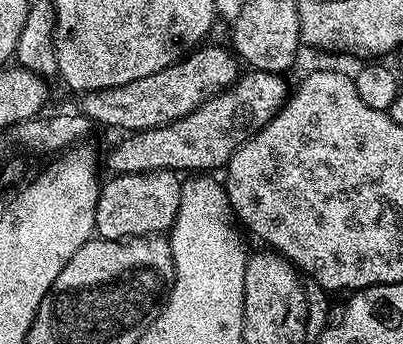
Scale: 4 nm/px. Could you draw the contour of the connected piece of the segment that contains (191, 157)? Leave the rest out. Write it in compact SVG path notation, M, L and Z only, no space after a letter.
M248 70L245 74L242 74L238 79L236 79L235 84L231 87L228 87L225 91L220 91L219 94L215 95L214 98L209 101L202 103L200 107L195 109L193 113L187 115L183 119L178 119L173 121L169 125L164 127L155 127L151 131L141 131L138 133L128 134L126 137L123 137L123 140L112 149L111 152L107 155L107 167L110 170L110 174L114 175L125 175L131 173L141 173L142 171L156 171L157 169L165 169L166 171L173 171L176 173L215 173L215 170L226 168L227 162L233 157L233 153L237 153L237 149L243 144L246 139L251 138L251 136L257 134L259 130L264 127L268 121L277 114L278 111L283 108L284 103L287 102L287 96L289 94L289 87L287 88L287 83L282 74L276 73L274 71L253 71Z

